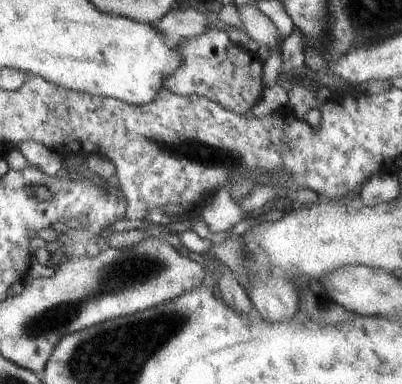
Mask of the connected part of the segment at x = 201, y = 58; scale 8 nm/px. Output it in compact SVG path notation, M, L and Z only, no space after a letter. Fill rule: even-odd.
M208 26L206 32L202 32L200 36L178 42L176 50L182 58L182 64L172 72L172 76L164 80L163 84L174 94L207 98L220 103L226 110L243 115L250 112L260 100L263 92L263 62L255 53L234 44L224 30Z

